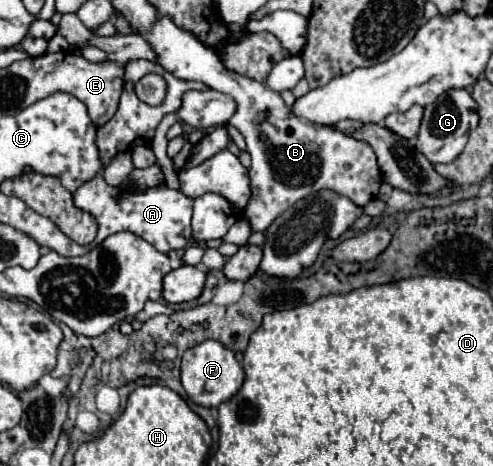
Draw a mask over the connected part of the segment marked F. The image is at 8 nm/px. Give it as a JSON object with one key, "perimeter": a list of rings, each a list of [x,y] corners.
{"perimeter":[[[206,340],[204,344],[198,344],[184,352],[182,366],[180,366],[180,378],[182,378],[182,386],[188,394],[188,398],[194,404],[200,404],[206,408],[216,408],[222,402],[230,400],[240,390],[240,386],[244,382],[244,370],[238,364],[234,352],[228,352],[228,348],[224,348],[216,340]]]}

